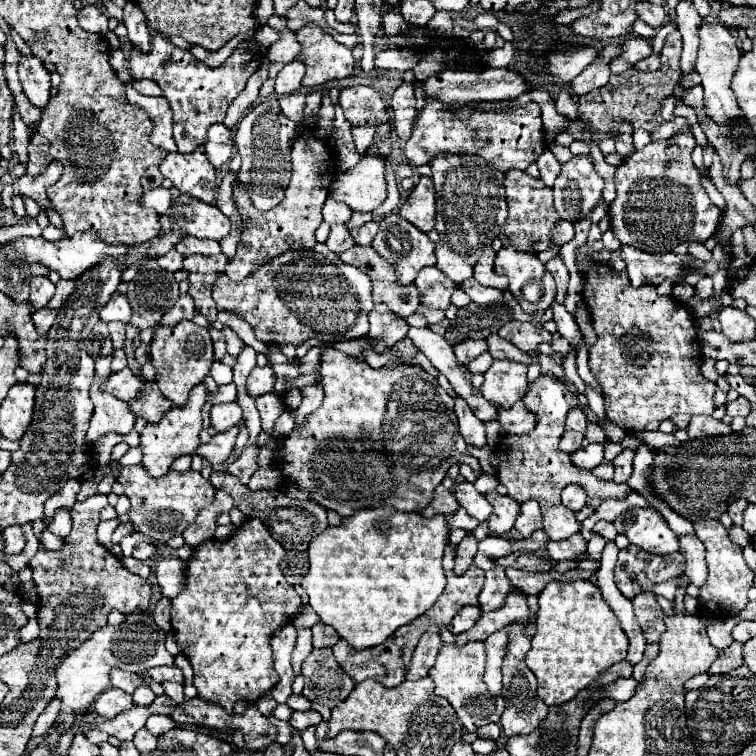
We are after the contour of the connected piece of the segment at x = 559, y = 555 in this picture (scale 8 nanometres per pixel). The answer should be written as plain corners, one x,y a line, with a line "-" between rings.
574,533
572,537
568,537
564,541
550,541
548,539
546,549
548,549
548,555
552,561
562,561
562,559
574,559
576,555
584,555
586,543
580,533

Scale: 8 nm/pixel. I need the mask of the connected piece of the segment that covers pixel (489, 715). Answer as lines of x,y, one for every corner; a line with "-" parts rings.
468,643
468,647
452,647
442,645
440,653
436,657
434,667
428,671
428,675
434,681
434,693
448,699
448,703
454,707
458,719
462,725
476,733
478,727
488,723
500,723
500,715
504,713
504,699
502,695
492,695
484,683
484,645
482,643

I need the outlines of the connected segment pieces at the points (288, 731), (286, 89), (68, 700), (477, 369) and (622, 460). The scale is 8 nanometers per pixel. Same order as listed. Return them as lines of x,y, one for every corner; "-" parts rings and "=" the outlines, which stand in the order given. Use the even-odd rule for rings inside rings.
268,715
268,719
270,719
270,723
276,725
276,729
278,729
276,741
278,741
280,745
290,745
290,739
292,739
292,731
294,731
294,729
292,729
288,723
274,719
274,715
=
300,61
286,63
284,69
276,77
276,93
278,95
290,95
302,87
302,77
304,77
306,67
=
130,613
130,615
126,615
122,625
100,627
90,635
90,639
86,639
78,649
74,649
64,659
64,663
56,669
54,697
60,699
62,705
60,705
54,729
48,731
48,735
46,735
50,751
56,751
62,731
72,727
82,715
86,715
92,709
94,699
106,691
106,687
110,685
110,677
108,677
110,669
118,667
118,669
142,675
150,667
172,665
174,657
166,651
164,639
166,639
166,633
156,627
152,613
=
482,353
482,355
476,357
474,361
470,361
470,363
466,365
466,369
468,369
470,373
482,373
482,375
484,375
484,373
488,371
488,367
492,365
492,361
494,361
494,359
492,359
490,353
=
624,449
614,461
612,461
612,465
614,465
614,483
626,483
628,481
628,477
632,475
632,459
634,459
634,451
630,451
630,449

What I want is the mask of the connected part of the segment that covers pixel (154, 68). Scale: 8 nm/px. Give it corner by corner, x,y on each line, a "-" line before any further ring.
154,35
150,39
150,51
144,53
134,47
128,55
128,67
134,79
152,79
164,91
172,111
174,111
174,141
178,153
186,155
196,151
206,143
206,131
214,123
222,123
230,101
246,87
246,81
262,65
262,55
250,51
248,41
242,41
224,65
210,69
206,63
198,61
190,51
176,47
168,37

